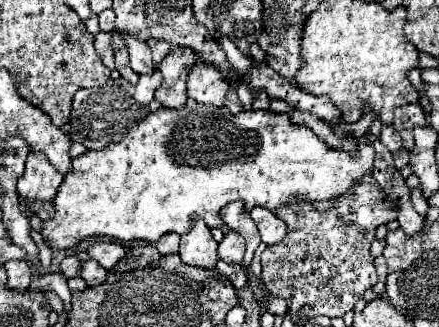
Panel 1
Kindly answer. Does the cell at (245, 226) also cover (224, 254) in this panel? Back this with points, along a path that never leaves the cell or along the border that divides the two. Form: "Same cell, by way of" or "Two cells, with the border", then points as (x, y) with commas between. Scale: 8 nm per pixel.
Two cells, with the border (227, 229), (234, 230), (236, 233), (241, 234), (241, 236), (243, 236), (243, 238), (246, 240), (246, 250), (244, 253), (242, 263)

